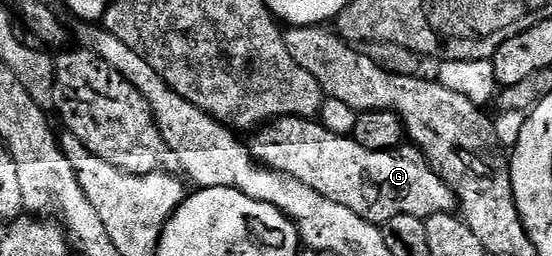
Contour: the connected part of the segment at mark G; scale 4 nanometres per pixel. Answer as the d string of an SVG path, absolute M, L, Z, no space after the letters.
M280 116L277 120L258 127L252 136L253 141L248 141L247 147L250 156L257 163L295 178L303 182L303 186L311 186L311 190L323 194L323 198L331 198L331 202L347 206L347 210L359 214L359 218L372 224L386 224L391 218L399 218L399 214L411 214L425 221L431 214L458 211L455 194L447 186L447 182L443 182L439 174L435 174L427 158L415 146L402 146L384 152L371 150L359 146L352 135L340 136L324 128L316 119L304 116Z

